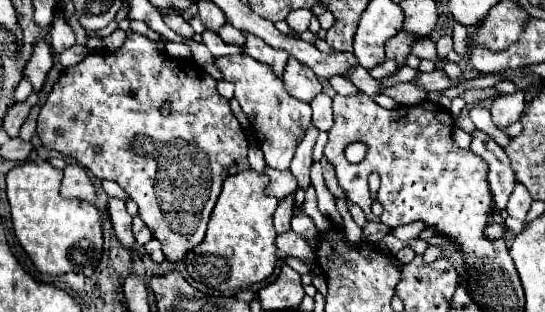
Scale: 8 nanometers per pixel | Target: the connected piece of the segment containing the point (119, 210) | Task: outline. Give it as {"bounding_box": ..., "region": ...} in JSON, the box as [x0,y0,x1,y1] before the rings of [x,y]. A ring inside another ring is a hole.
{"bounding_box":[107,198,135,250],"region":[[[109,198],[107,210],[109,210],[109,218],[111,218],[117,240],[121,242],[121,246],[125,246],[125,250],[133,250],[135,238],[131,232],[131,216],[125,210],[125,202],[119,198]]]}

